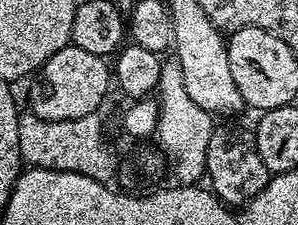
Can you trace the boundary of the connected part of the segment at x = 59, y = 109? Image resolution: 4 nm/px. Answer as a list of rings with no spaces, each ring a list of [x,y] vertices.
[[[70,45],[48,59],[32,76],[31,82],[29,103],[33,106],[30,107],[32,114],[47,121],[67,121],[87,117],[98,110],[97,106],[104,101],[109,87],[111,91],[111,67],[102,56]]]

